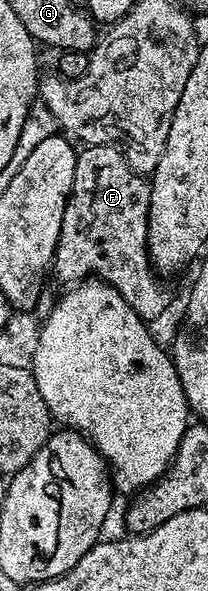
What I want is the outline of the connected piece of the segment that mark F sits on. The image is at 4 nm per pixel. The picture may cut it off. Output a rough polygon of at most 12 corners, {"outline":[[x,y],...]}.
{"outline":[[82,147],[52,271],[110,284],[142,320],[169,308],[149,260],[151,184]]}

